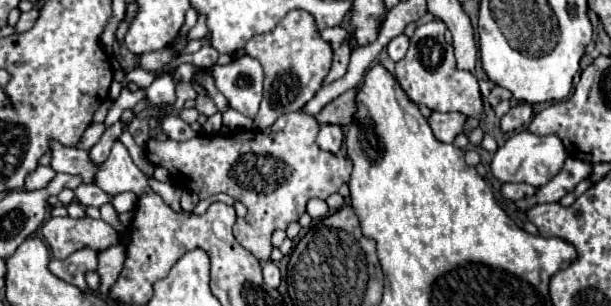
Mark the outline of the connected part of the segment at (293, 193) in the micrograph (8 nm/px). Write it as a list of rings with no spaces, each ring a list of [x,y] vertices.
[[[285,113],[275,123],[269,135],[261,131],[247,131],[247,133],[229,133],[229,135],[197,135],[189,141],[155,141],[149,139],[145,145],[147,159],[153,165],[161,165],[171,173],[171,179],[179,189],[195,191],[199,197],[211,197],[215,193],[227,193],[235,201],[241,201],[247,207],[247,215],[237,219],[233,227],[235,239],[249,249],[261,263],[269,259],[271,253],[271,233],[275,229],[287,229],[291,221],[297,221],[305,213],[305,205],[309,199],[319,197],[327,199],[331,193],[349,181],[351,175],[351,161],[347,157],[337,157],[333,153],[321,151],[315,145],[315,137],[319,131],[319,123],[315,117],[307,117],[305,113]]]

